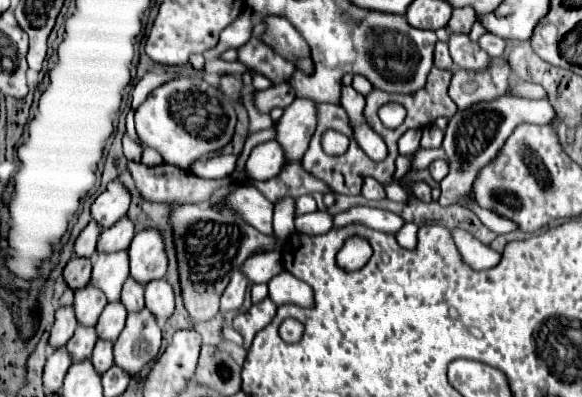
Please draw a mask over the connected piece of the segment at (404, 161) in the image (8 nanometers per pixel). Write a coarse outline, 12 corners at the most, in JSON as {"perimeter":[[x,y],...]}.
{"perimeter":[[399,155],[395,161],[394,179],[408,173],[413,155]]}

